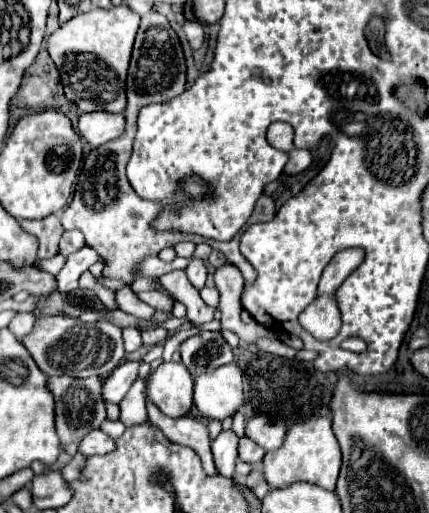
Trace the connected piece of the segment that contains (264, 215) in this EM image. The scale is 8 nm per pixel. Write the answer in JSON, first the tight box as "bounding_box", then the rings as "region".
{"bounding_box":[247,195,275,225],"region":[[[261,195],[259,201],[255,203],[255,211],[251,213],[247,225],[259,223],[259,221],[271,221],[273,217],[275,217],[275,203],[273,203],[273,199],[267,197],[267,195]]]}

